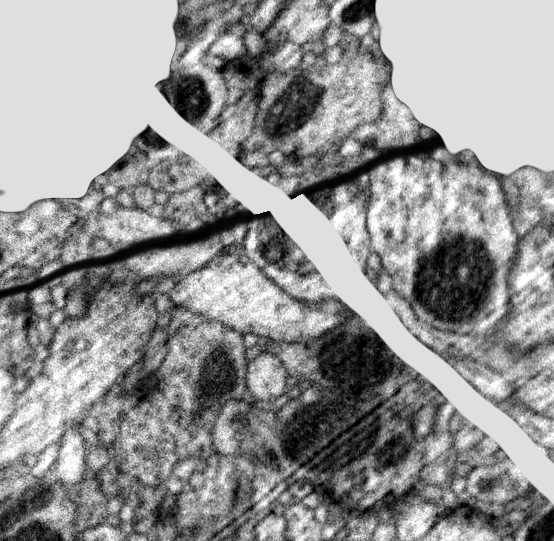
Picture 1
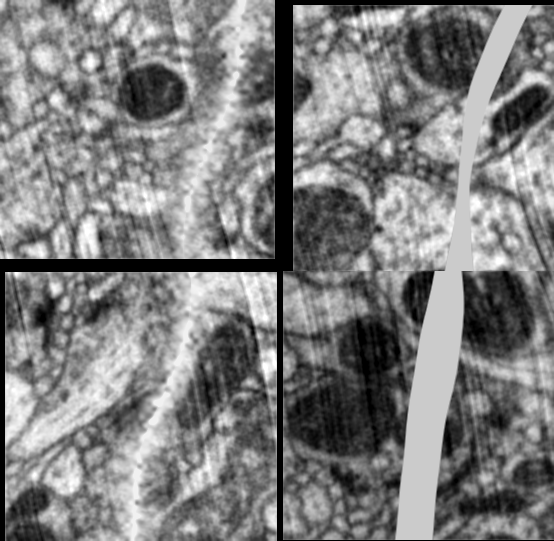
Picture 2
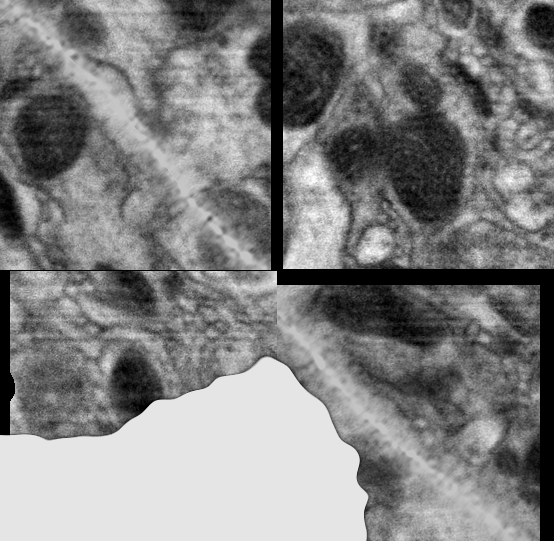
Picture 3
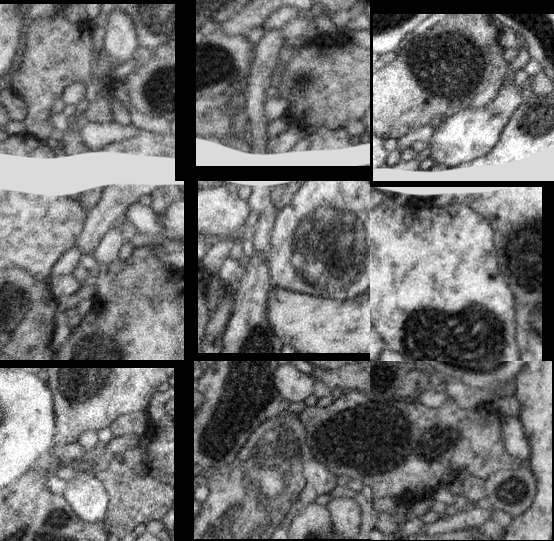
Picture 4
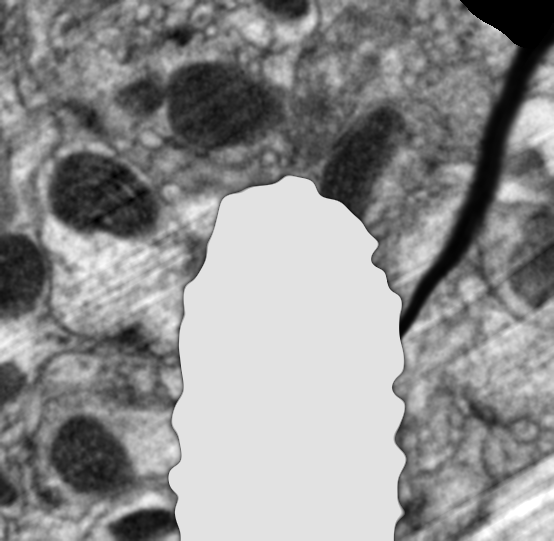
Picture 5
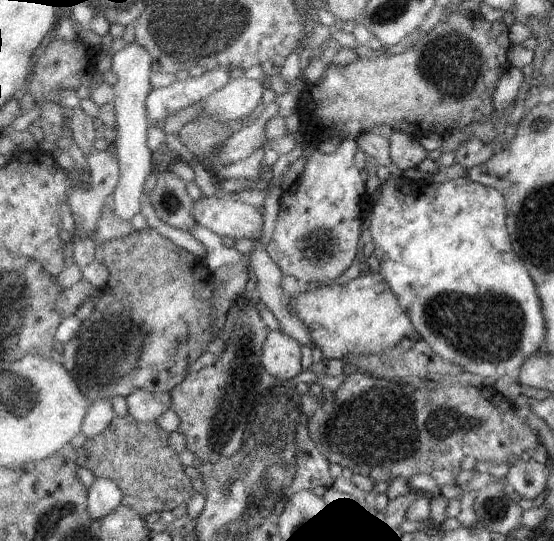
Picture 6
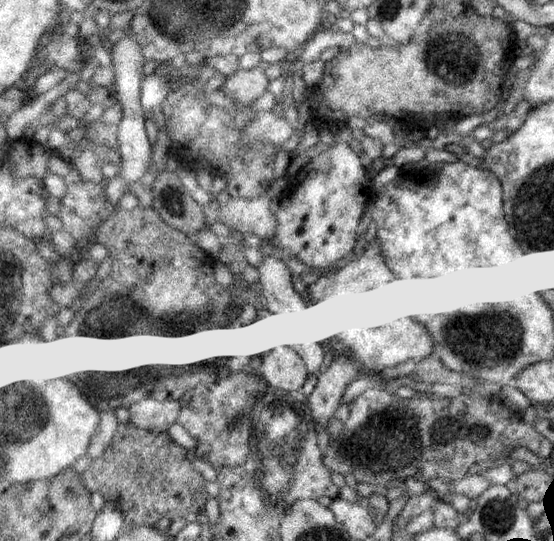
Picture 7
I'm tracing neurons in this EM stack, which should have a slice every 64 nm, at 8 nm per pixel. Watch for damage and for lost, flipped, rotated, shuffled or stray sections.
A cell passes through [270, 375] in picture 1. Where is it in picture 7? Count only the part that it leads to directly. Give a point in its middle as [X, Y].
[285, 369]

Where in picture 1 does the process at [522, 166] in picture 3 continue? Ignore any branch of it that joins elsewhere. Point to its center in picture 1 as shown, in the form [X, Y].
[304, 532]

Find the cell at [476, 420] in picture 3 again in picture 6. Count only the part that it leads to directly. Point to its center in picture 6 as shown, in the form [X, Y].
[106, 496]

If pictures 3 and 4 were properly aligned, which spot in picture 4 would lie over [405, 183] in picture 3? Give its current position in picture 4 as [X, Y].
[350, 418]

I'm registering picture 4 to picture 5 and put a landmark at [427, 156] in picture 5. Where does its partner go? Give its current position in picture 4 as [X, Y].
[161, 434]

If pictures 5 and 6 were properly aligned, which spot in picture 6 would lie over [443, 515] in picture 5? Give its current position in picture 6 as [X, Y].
[66, 47]

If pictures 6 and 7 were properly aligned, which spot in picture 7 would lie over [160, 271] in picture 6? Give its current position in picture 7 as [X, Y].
[157, 259]

